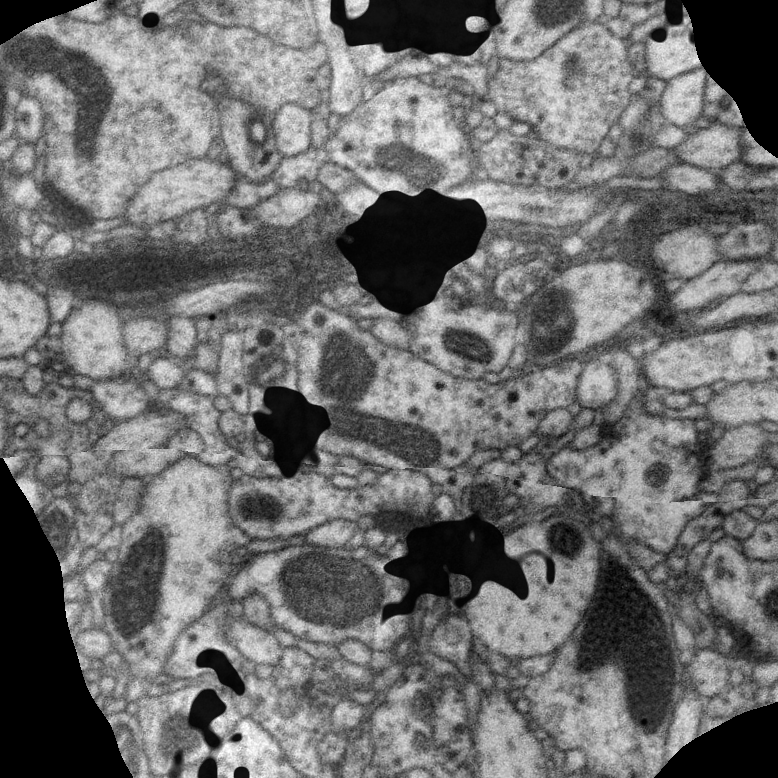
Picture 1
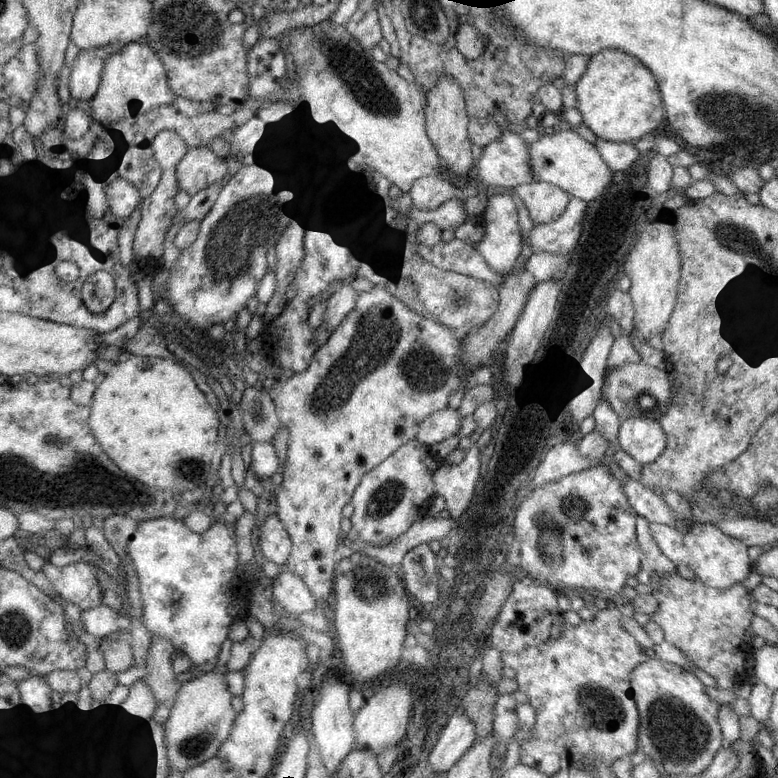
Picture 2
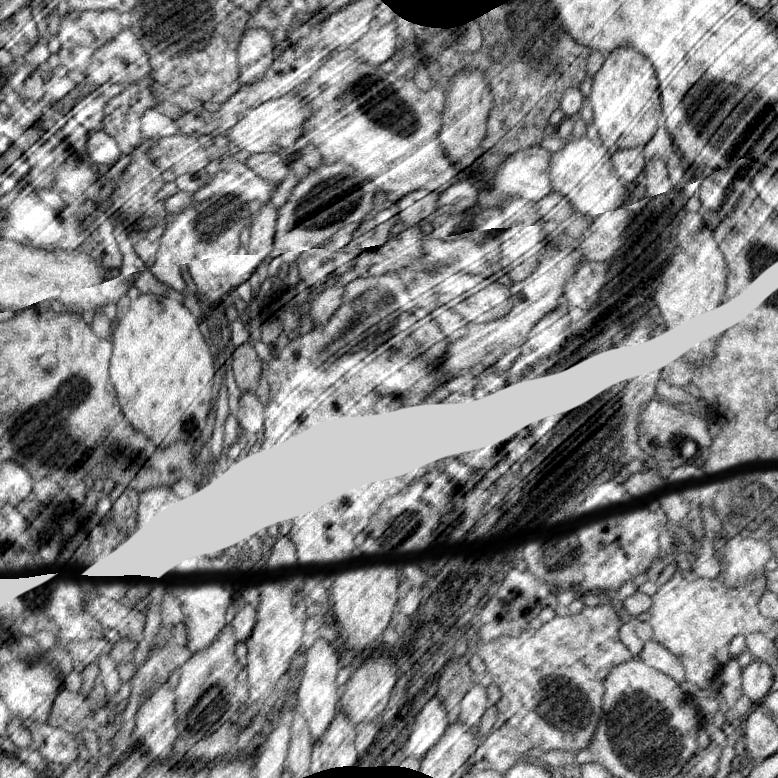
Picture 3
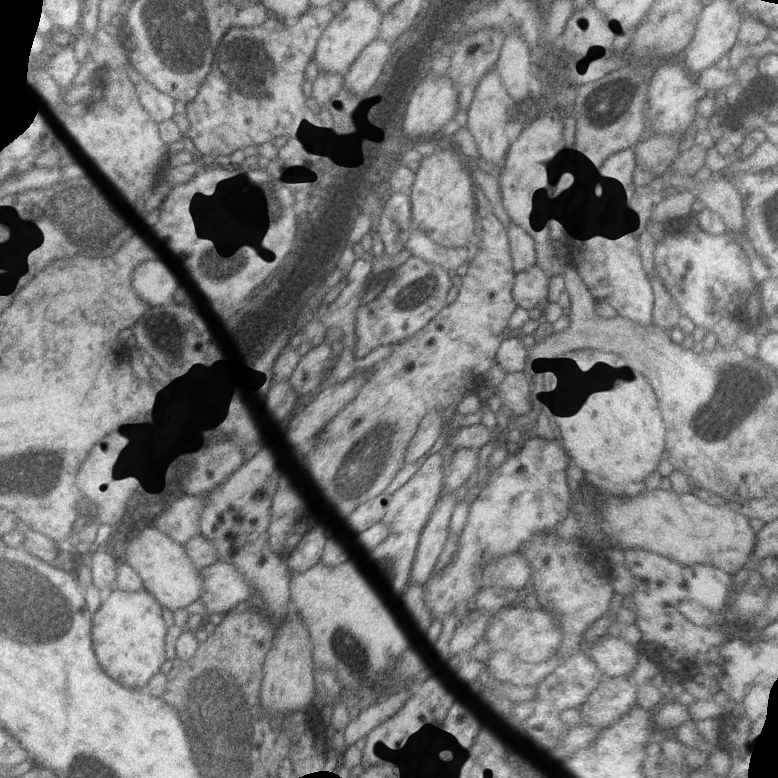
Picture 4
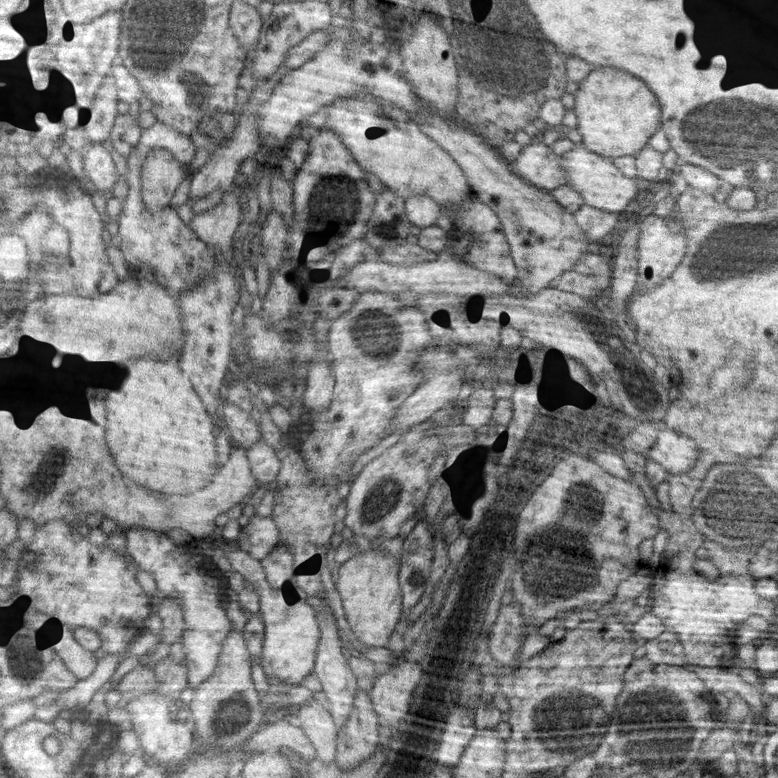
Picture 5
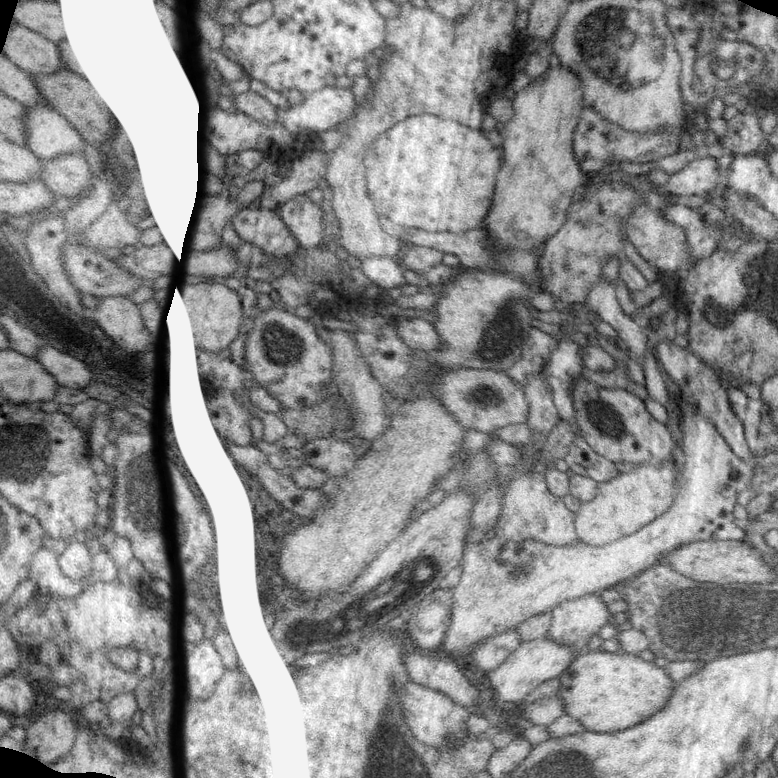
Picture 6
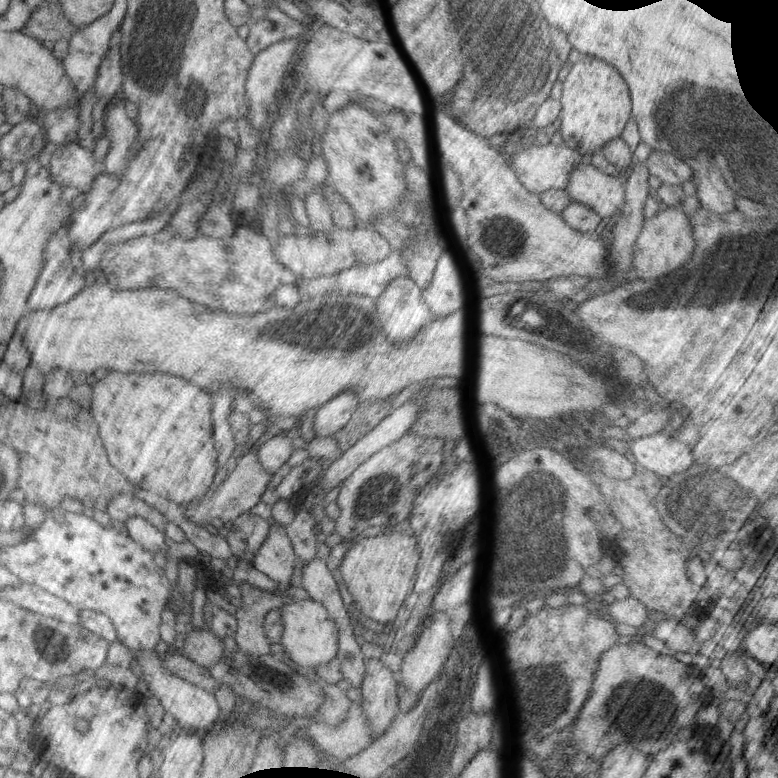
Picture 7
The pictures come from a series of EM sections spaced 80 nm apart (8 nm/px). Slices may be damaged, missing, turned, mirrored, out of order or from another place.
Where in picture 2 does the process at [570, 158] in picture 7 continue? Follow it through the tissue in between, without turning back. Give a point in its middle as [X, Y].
[506, 164]

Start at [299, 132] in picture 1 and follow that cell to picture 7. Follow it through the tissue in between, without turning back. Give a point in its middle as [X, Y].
[663, 456]

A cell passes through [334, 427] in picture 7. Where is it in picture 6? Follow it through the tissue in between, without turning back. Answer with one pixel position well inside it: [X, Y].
[419, 334]

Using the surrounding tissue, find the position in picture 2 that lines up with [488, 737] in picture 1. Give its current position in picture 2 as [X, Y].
[40, 333]

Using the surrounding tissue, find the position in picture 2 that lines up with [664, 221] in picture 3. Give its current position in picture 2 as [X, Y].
[629, 208]

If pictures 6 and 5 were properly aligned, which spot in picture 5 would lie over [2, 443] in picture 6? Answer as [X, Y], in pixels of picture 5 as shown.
[561, 738]

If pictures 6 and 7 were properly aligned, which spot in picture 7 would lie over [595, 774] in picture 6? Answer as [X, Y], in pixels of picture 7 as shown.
[663, 91]

